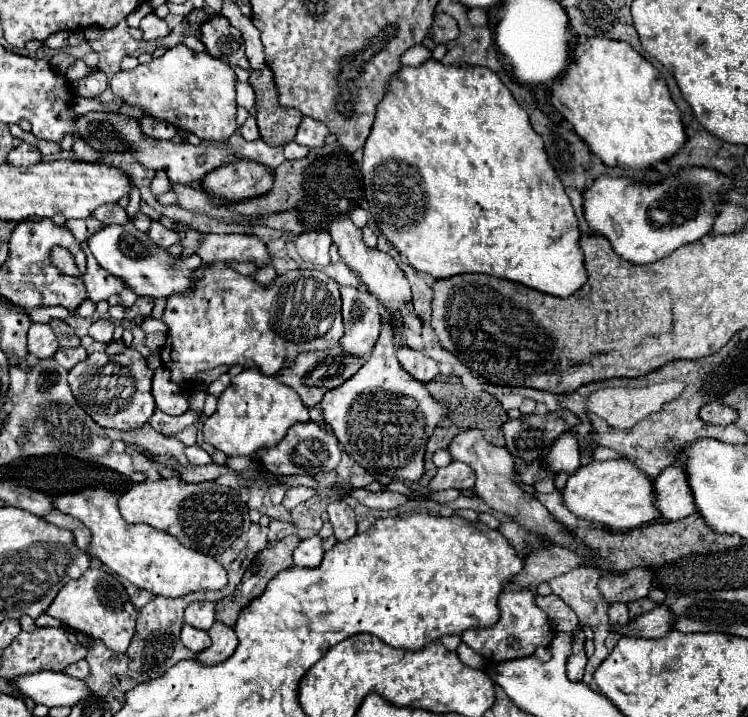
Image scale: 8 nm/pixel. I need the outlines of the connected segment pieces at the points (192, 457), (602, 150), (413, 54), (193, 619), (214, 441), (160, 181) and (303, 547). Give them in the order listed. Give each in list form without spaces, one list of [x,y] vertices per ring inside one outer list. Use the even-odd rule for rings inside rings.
[[[199,445],[185,447],[185,455],[187,455],[191,465],[207,465],[207,463],[211,463],[211,455],[207,451],[203,451]]]
[[[589,37],[585,43],[577,43],[569,67],[551,87],[551,105],[573,125],[575,133],[589,145],[589,149],[611,167],[649,169],[653,163],[677,153],[687,139],[679,109],[671,99],[663,75],[625,41]]]
[[[415,45],[415,47],[411,47],[411,49],[407,49],[403,53],[401,63],[409,65],[409,67],[419,67],[419,65],[423,65],[429,59],[431,59],[431,51],[427,47],[423,47],[423,45]]]
[[[193,601],[185,609],[185,623],[207,631],[215,623],[215,603],[211,603],[211,601]]]
[[[251,367],[235,375],[229,387],[221,393],[217,411],[203,423],[203,437],[215,449],[223,451],[227,457],[231,455],[253,457],[259,449],[265,449],[281,441],[281,437],[285,437],[289,427],[307,421],[309,411],[293,389],[289,389],[275,377],[263,375],[257,367]]]
[[[159,171],[159,173],[155,175],[155,179],[151,181],[151,193],[153,193],[153,195],[161,195],[161,193],[167,193],[169,189],[171,189],[171,183],[169,183],[167,175],[165,175],[163,171]]]
[[[313,535],[309,539],[303,539],[299,547],[293,553],[293,565],[299,567],[315,567],[323,559],[323,539],[319,535]]]

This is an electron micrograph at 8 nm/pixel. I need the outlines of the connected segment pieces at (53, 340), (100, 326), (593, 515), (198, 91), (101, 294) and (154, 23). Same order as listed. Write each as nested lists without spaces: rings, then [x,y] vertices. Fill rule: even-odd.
[[[31,323],[27,349],[37,359],[49,359],[49,357],[53,357],[55,351],[59,349],[57,337],[55,337],[53,329],[47,323]]]
[[[99,319],[99,321],[95,321],[95,323],[91,325],[89,335],[91,335],[95,341],[107,345],[107,343],[111,343],[111,339],[113,339],[113,329],[115,329],[115,325],[113,325],[111,321]]]
[[[613,459],[603,463],[595,461],[579,467],[577,473],[569,477],[567,487],[563,491],[563,499],[571,513],[591,523],[607,525],[619,531],[629,531],[661,517],[659,509],[655,507],[653,479],[649,479],[647,473],[637,469],[627,459]]]
[[[177,45],[163,57],[151,59],[147,65],[119,71],[109,85],[121,101],[143,107],[151,117],[195,133],[201,141],[219,143],[227,141],[237,131],[235,81],[233,67],[217,61],[209,53],[195,53],[185,45]]]
[[[87,253],[87,271],[83,275],[83,283],[87,287],[87,297],[93,303],[107,301],[111,295],[117,295],[125,289],[123,281],[107,273],[91,253]]]
[[[149,13],[147,17],[143,17],[139,23],[139,29],[143,33],[143,39],[147,39],[147,41],[157,39],[157,37],[165,37],[171,33],[167,23],[163,19],[159,19],[155,13]]]

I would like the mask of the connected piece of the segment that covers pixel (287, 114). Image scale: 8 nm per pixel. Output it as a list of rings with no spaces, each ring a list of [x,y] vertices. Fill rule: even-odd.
[[[263,67],[259,71],[251,71],[249,85],[255,91],[255,109],[257,109],[257,125],[261,139],[267,145],[281,147],[289,141],[293,141],[297,127],[303,119],[303,113],[299,109],[287,109],[277,105],[277,91],[271,79],[271,69]]]

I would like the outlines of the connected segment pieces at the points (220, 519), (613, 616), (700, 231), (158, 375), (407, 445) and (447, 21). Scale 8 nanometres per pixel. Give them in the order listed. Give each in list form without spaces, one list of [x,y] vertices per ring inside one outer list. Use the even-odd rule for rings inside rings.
[[[171,477],[135,483],[121,495],[119,509],[127,523],[151,525],[177,537],[181,545],[215,557],[229,549],[231,543],[249,529],[251,519],[245,497],[247,495],[241,489],[229,489],[215,481],[191,485],[179,477]]]
[[[613,603],[613,605],[609,605],[609,623],[621,623],[621,625],[625,625],[625,621],[629,621],[627,605],[625,603]]]
[[[705,167],[679,169],[655,185],[627,185],[623,177],[601,175],[583,191],[583,209],[589,227],[605,235],[619,257],[635,265],[647,265],[707,235],[717,217],[715,195],[729,187],[731,179],[727,175]]]
[[[165,367],[155,369],[153,375],[153,397],[157,407],[167,415],[183,415],[189,411],[189,391],[171,381],[171,373]]]
[[[383,309],[383,313],[381,313],[381,323],[383,323],[383,327],[381,327],[381,333],[379,333],[379,339],[377,339],[377,343],[375,343],[375,347],[373,347],[373,351],[369,353],[369,359],[367,359],[367,363],[349,379],[349,381],[345,381],[345,385],[341,385],[341,389],[333,389],[333,393],[325,393],[325,397],[323,397],[323,401],[321,401],[321,419],[323,419],[323,423],[333,431],[333,435],[337,437],[337,441],[343,445],[343,449],[367,471],[367,473],[371,473],[371,475],[377,475],[377,477],[387,477],[387,479],[401,479],[401,481],[417,481],[421,475],[423,475],[423,455],[425,455],[425,445],[427,445],[427,441],[429,441],[429,437],[433,435],[433,431],[435,431],[435,427],[445,419],[445,417],[449,417],[449,409],[445,407],[445,405],[441,405],[441,401],[437,401],[437,399],[433,399],[433,395],[425,389],[425,385],[421,383],[421,381],[417,381],[417,379],[413,379],[413,377],[409,377],[409,373],[405,373],[405,369],[401,369],[401,365],[399,365],[399,361],[395,359],[395,351],[397,351],[397,345],[395,345],[395,339],[393,339],[393,317],[391,317],[391,311],[387,311],[387,309]]]
[[[437,13],[435,23],[431,27],[431,39],[435,41],[435,45],[439,45],[439,43],[447,45],[447,43],[455,41],[457,37],[459,37],[459,27],[457,27],[455,19],[447,13]]]

